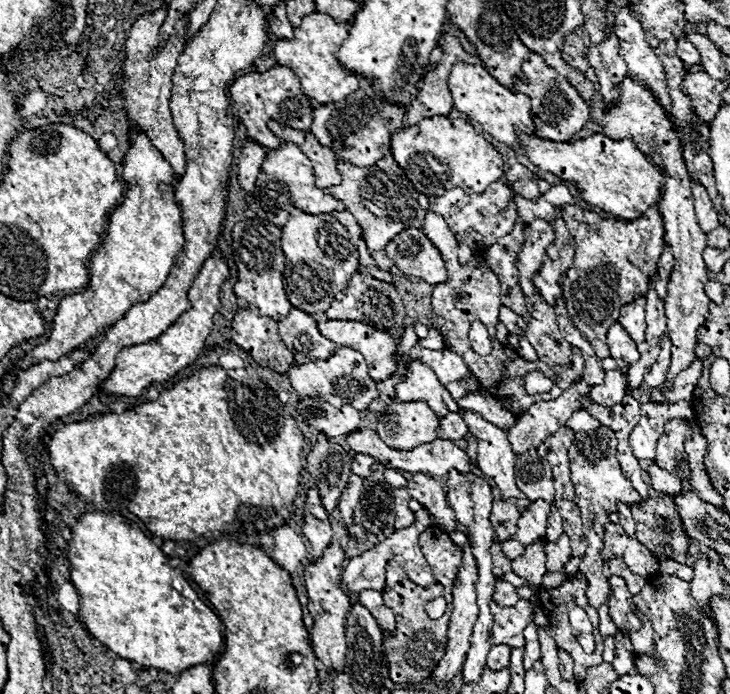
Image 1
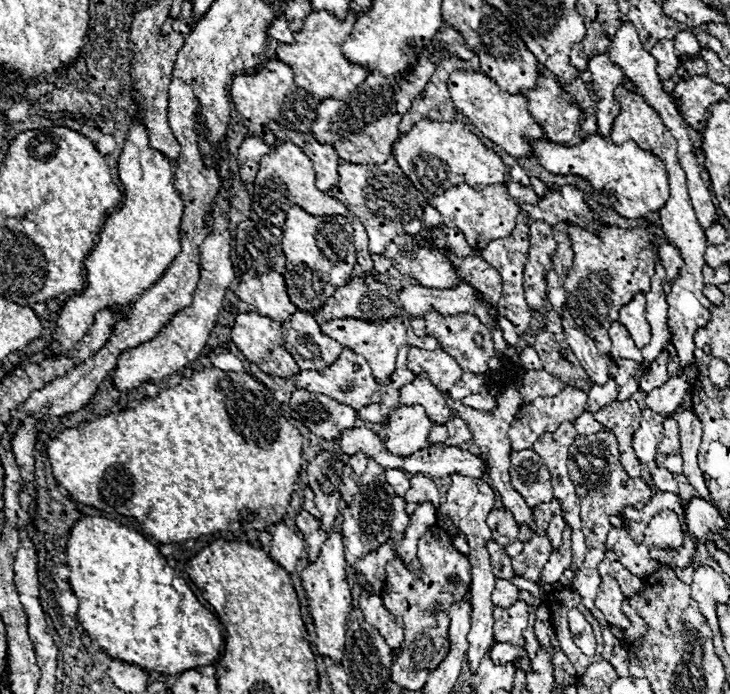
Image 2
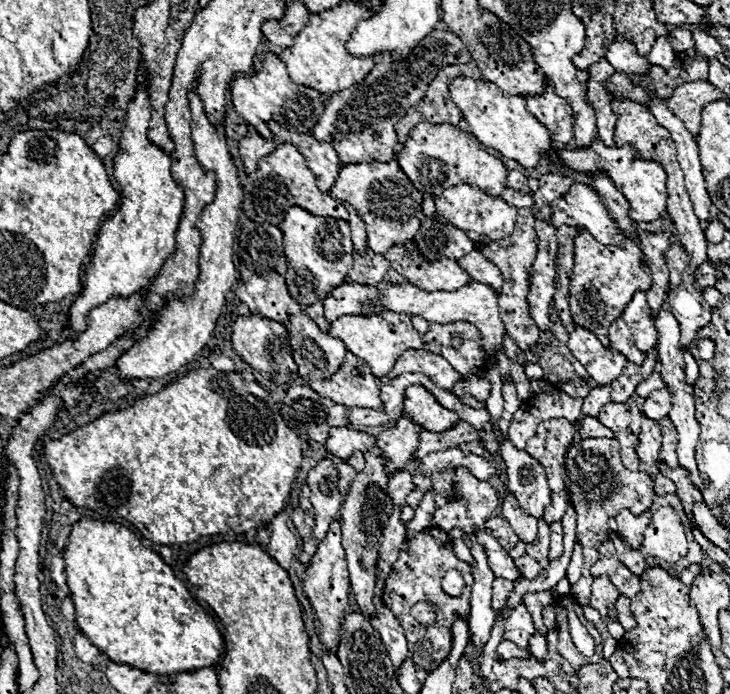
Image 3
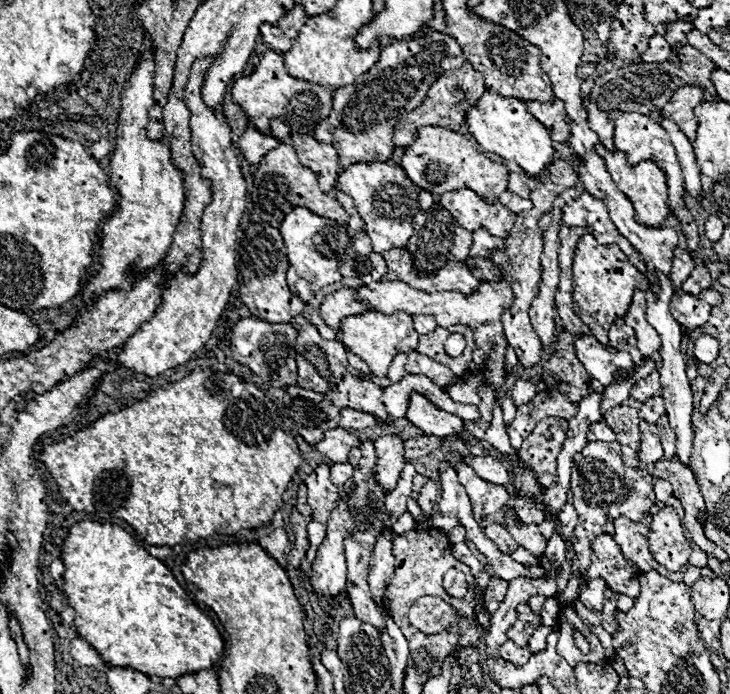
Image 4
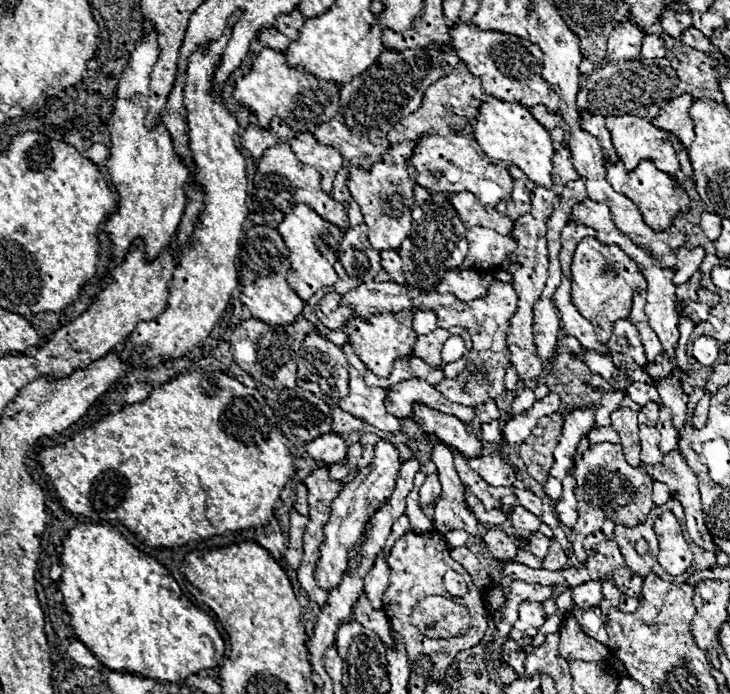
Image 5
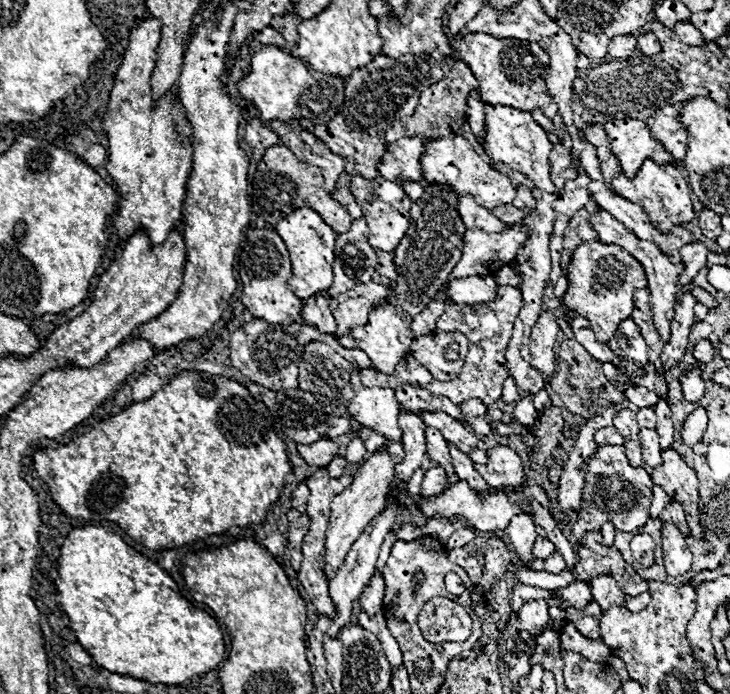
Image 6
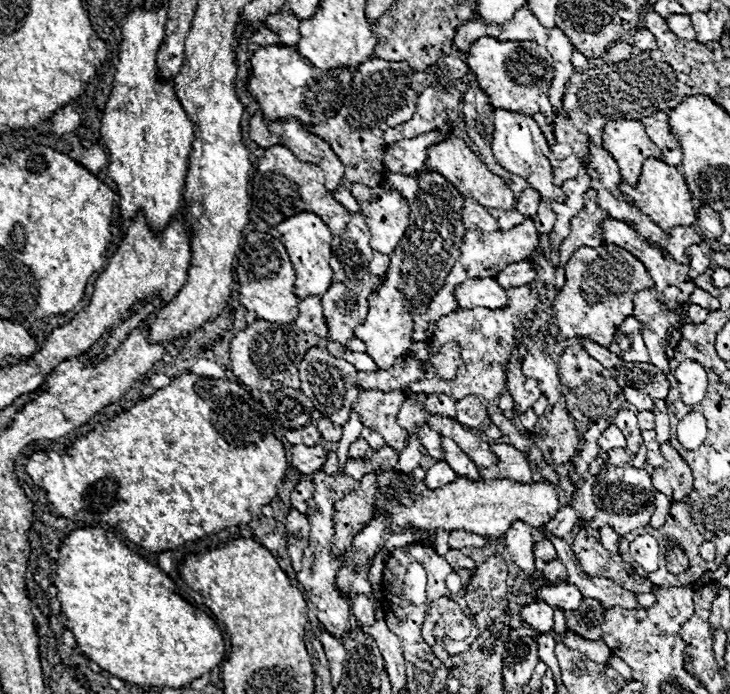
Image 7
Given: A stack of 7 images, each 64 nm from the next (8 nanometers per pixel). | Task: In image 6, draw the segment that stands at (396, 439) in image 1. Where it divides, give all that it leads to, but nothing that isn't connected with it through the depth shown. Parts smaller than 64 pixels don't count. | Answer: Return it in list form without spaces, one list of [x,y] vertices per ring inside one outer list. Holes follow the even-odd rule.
[[[380,448],[358,468],[354,476],[354,484],[346,488],[342,494],[338,494],[330,504],[332,516],[330,516],[330,528],[326,532],[326,576],[328,578],[334,578],[336,570],[346,558],[346,552],[350,550],[354,540],[364,532],[366,524],[370,524],[370,520],[386,508],[386,492],[392,480],[394,480],[394,462],[386,454],[386,450]]]

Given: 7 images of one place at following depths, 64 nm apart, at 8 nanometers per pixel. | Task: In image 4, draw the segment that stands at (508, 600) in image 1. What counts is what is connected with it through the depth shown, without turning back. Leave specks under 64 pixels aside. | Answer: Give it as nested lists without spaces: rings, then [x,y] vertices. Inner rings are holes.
[[[492,578],[492,582],[490,582],[490,586],[486,588],[486,610],[490,612],[490,614],[494,614],[496,610],[498,610],[498,606],[500,606],[500,602],[504,600],[504,596],[506,596],[506,590],[508,590],[508,582],[506,580],[498,580],[498,578]]]

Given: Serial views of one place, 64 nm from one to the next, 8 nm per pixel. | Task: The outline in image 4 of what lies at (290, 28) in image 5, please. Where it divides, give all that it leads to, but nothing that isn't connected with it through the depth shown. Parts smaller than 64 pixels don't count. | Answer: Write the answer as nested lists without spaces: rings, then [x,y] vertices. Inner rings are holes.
[[[296,4],[286,16],[282,16],[282,18],[278,20],[276,26],[278,26],[288,38],[298,38],[298,32],[300,32],[300,28],[306,24],[306,20],[308,20],[306,12],[302,10],[300,4]]]

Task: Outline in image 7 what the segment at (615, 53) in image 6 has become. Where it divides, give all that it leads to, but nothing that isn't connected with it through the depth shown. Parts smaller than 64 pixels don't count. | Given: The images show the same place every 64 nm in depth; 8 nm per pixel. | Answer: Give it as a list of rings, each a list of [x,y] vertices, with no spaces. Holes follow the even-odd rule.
[[[614,42],[606,50],[606,56],[604,58],[606,58],[608,64],[616,64],[616,62],[626,60],[630,56],[630,52],[632,52],[632,44],[628,44],[628,42]]]

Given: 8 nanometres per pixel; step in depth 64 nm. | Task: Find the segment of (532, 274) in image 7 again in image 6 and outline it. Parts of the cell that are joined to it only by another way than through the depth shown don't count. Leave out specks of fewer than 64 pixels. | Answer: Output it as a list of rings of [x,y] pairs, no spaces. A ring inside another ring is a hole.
[[[512,266],[500,268],[500,270],[494,274],[494,280],[496,280],[496,284],[500,284],[500,286],[520,286],[520,274],[518,274]]]

